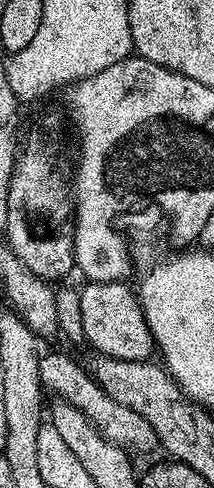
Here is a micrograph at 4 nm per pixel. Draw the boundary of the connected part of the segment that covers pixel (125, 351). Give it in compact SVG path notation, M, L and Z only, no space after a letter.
M85 282L79 288L82 301L82 329L85 340L97 347L100 355L108 355L111 359L122 361L138 361L148 359L154 351L152 334L144 311L135 290L127 286L127 282L93 283Z

